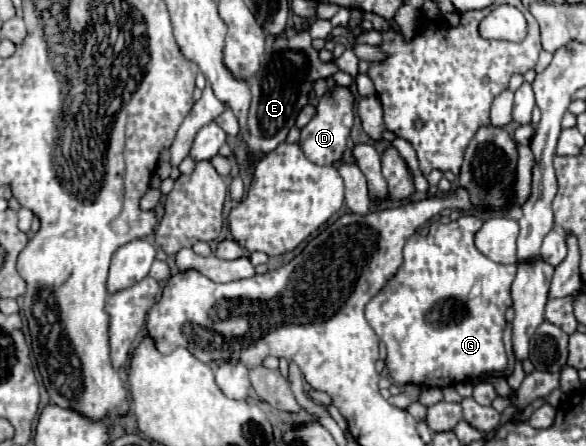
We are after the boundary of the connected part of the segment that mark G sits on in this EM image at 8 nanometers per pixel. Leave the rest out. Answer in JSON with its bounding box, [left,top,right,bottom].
[365,214,517,388]

